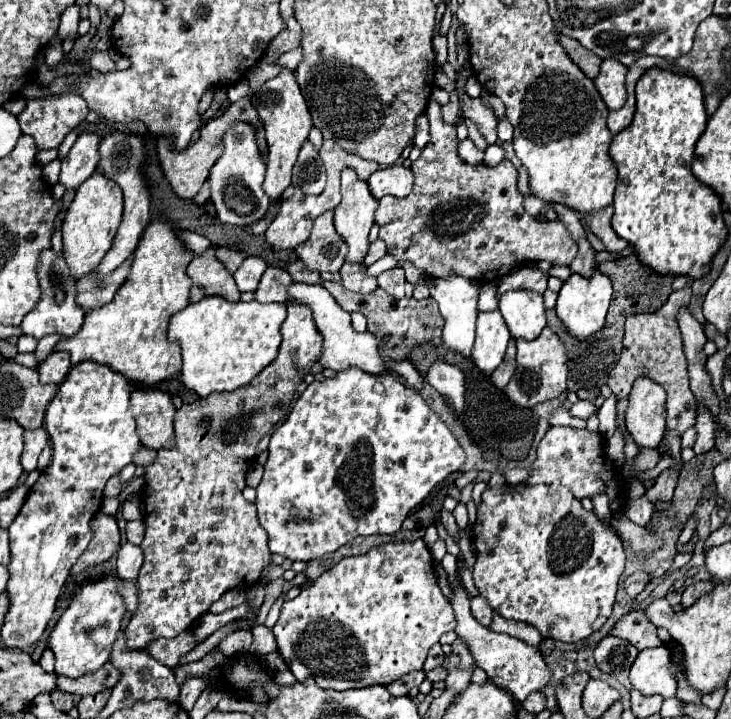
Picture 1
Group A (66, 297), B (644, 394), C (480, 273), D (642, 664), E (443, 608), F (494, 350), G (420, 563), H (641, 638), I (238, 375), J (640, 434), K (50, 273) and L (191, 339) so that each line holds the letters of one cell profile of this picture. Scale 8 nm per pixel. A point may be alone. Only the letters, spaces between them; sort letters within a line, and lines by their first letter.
A K
B J
C
D
E G
F
H
I L

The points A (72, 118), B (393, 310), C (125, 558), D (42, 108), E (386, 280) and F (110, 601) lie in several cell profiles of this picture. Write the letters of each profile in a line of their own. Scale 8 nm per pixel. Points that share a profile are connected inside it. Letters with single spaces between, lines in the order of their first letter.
A D
B
C
E
F

